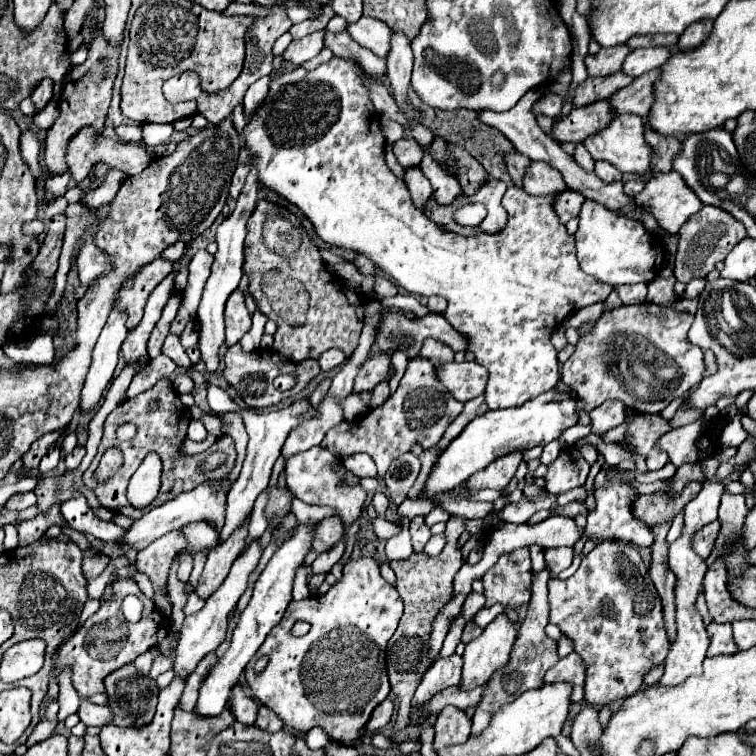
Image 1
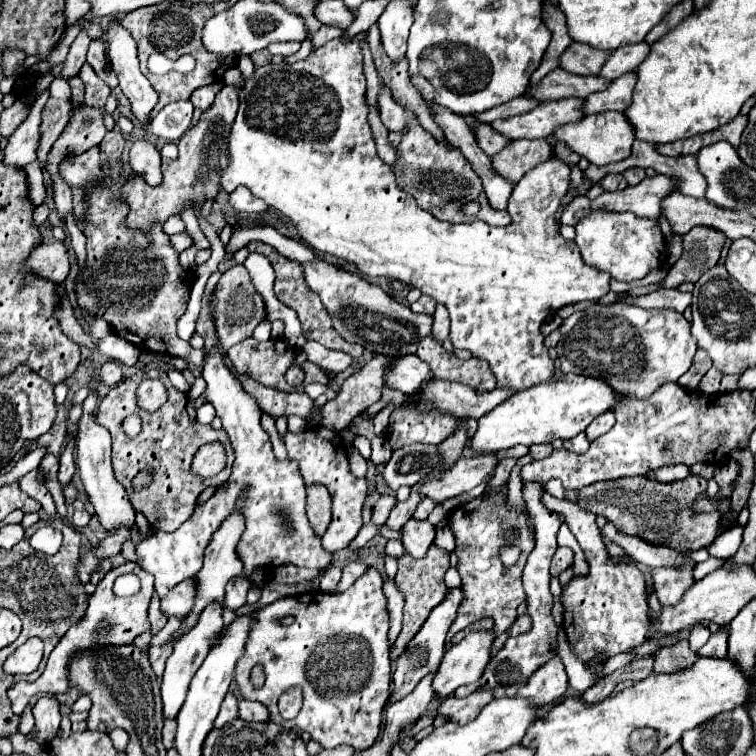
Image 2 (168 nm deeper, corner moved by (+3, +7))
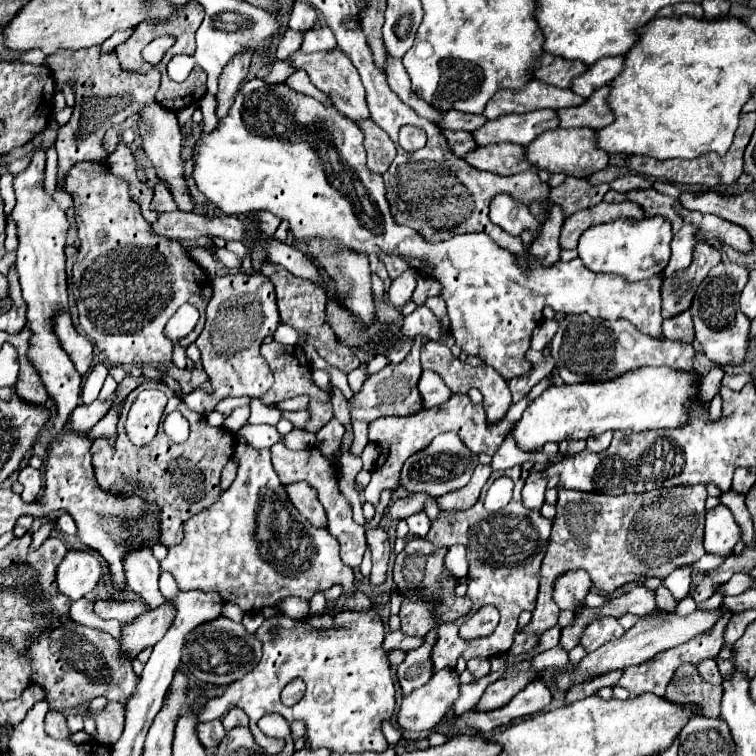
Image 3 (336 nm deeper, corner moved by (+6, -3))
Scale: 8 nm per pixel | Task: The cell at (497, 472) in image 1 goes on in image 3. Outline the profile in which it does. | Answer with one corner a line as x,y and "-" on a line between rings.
410,494
408,498
400,498
396,500
386,512
384,516
388,516
390,520
402,520
408,518
410,514
416,514
422,510
424,500
432,500
428,494

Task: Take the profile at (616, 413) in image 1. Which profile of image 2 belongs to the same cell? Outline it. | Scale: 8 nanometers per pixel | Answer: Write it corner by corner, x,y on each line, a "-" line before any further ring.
611,410
611,412
603,412
603,416
597,416
597,418
587,426
585,434
587,434
587,438
593,442
595,438
599,438
599,436
603,436
607,430
611,430
613,424
615,424
615,412
613,412
613,410

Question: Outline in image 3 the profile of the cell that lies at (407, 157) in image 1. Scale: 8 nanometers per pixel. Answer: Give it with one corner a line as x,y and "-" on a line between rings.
368,124
362,128
364,132
364,148
368,152
368,168
372,168
374,172
378,174
384,174
394,156
396,156
396,148
394,148
394,142
390,140
390,136
380,130
380,126
376,124

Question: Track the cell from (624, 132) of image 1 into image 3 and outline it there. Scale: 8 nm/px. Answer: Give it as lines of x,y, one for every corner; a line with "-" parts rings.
590,128
548,130
526,146
524,158
536,170
548,170
552,174
560,172
560,174
576,176
576,178
588,178
590,174
604,170
608,164
608,154
596,146
596,132

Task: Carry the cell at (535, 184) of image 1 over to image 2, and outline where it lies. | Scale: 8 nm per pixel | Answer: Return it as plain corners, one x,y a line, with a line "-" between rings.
513,140
503,152
493,156
495,170
509,180
511,184
517,184
535,164
541,164
543,160
551,158
551,144
547,140

